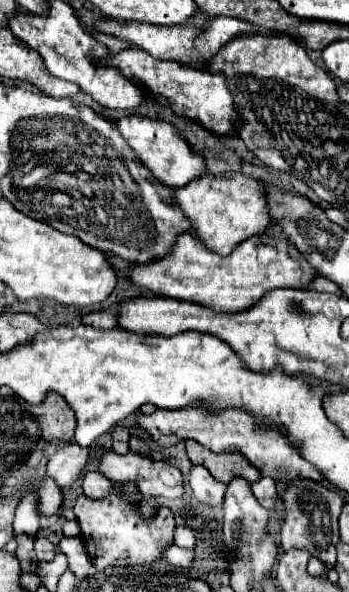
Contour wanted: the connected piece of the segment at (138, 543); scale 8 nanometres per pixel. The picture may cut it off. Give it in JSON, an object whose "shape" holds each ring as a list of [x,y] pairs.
{"shape":[[[80,495],[76,499],[74,513],[82,529],[82,541],[92,563],[98,569],[152,565],[173,544],[176,521],[168,507],[160,507],[156,519],[148,523],[142,519],[138,505],[126,505],[126,501],[122,501],[118,495],[110,495],[104,499],[90,499],[86,495]]]}

